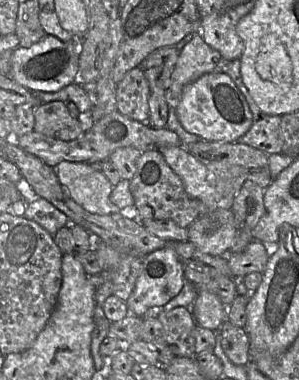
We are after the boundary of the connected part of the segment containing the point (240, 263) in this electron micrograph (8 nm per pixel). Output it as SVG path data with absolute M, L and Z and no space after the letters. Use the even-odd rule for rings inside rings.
M255 240L242 251L226 256L234 278L243 278L254 272L263 274L269 258L263 244Z

